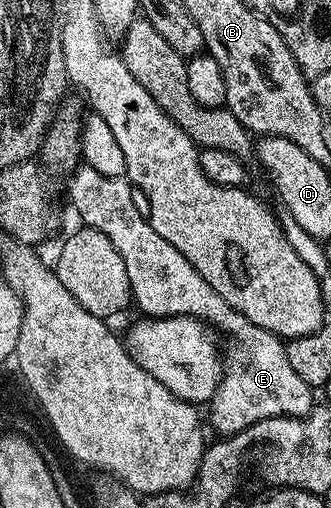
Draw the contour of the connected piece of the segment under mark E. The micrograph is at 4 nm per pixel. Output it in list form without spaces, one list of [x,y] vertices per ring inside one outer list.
[[[82,164],[69,175],[69,178],[71,204],[78,209],[79,216],[83,218],[81,221],[85,225],[96,228],[96,232],[104,232],[104,236],[108,236],[108,240],[112,240],[112,248],[116,248],[116,252],[120,252],[120,260],[124,260],[124,268],[128,268],[130,297],[136,306],[138,302],[139,308],[144,312],[143,315],[153,319],[175,318],[183,314],[189,318],[198,318],[223,335],[225,335],[224,333],[230,334],[230,351],[227,349],[224,354],[222,379],[213,398],[208,403],[210,422],[219,430],[217,432],[219,435],[236,435],[249,425],[256,424],[257,421],[268,420],[276,416],[305,418],[314,409],[315,391],[308,384],[304,384],[304,380],[300,380],[300,376],[296,376],[292,364],[288,364],[286,342],[278,335],[252,324],[243,314],[233,310],[215,292],[212,284],[208,284],[208,280],[204,280],[204,276],[200,276],[200,272],[196,272],[196,268],[192,268],[192,264],[188,264],[188,260],[184,260],[184,256],[180,256],[180,252],[176,252],[176,248],[172,248],[172,244],[168,244],[168,240],[164,240],[164,236],[160,236],[160,232],[156,232],[156,228],[152,228],[143,207],[141,205],[138,207],[134,203],[135,187],[131,186],[125,177],[100,176],[100,172],[96,172],[96,168]]]

